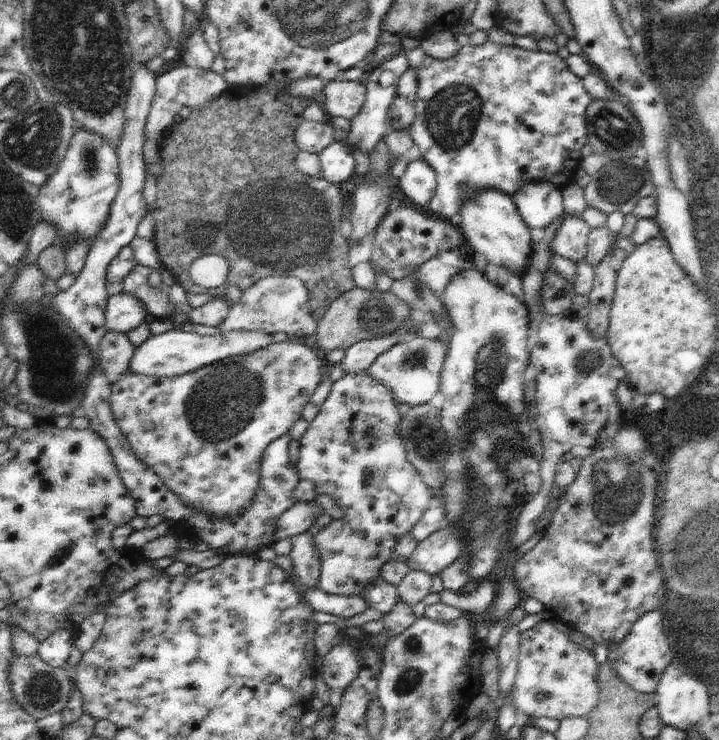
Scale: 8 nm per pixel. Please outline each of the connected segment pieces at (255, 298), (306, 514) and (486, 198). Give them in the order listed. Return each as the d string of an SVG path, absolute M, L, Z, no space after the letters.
M267 276L251 284L241 292L241 298L229 310L229 316L219 326L221 334L225 332L265 332L277 334L283 332L289 338L313 336L317 332L317 322L311 318L309 298L305 286L295 278L283 276Z
M309 502L309 504L291 504L289 508L285 508L275 518L271 542L293 538L293 536L305 532L309 528L309 524L319 516L319 512L323 512L323 510L319 506L315 506L313 502Z
M485 190L477 196L477 200L473 198L467 204L463 204L459 216L461 216L461 234L473 254L483 256L489 266L503 268L515 278L523 278L529 260L533 256L533 246L529 228L519 218L513 200L507 194L501 194L497 190Z

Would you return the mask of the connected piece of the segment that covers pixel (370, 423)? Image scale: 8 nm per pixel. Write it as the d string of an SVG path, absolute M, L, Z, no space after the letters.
M367 370L345 372L331 384L317 416L309 422L299 440L299 458L295 464L297 480L311 482L315 494L329 494L333 504L341 510L341 518L331 518L315 536L311 536L319 560L317 590L329 596L361 596L367 584L381 578L381 566L389 560L397 542L409 534L419 518L431 508L431 490L427 490L419 472L407 462L405 446L399 436L403 414L397 406L399 402L393 398L393 392L381 380L369 376Z

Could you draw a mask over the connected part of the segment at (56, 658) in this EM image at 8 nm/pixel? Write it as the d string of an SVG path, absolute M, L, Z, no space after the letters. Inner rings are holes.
M57 630L49 640L43 640L37 648L37 656L49 668L63 668L69 652L73 650L73 632L71 630Z

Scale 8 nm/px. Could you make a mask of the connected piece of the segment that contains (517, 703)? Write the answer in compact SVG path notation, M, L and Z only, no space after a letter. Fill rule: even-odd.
M537 622L519 634L517 672L509 692L517 716L565 720L587 716L599 702L599 664L593 654L569 640L563 628L553 622Z

